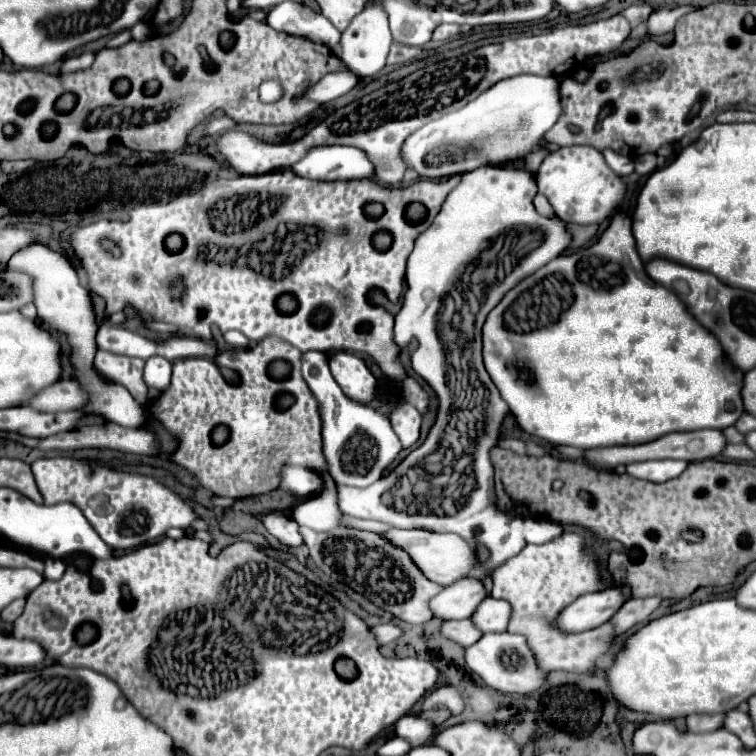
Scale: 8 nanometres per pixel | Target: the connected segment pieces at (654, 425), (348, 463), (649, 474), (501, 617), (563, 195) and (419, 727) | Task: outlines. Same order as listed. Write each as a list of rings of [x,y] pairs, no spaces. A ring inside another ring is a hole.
[[[616,212],[610,220],[610,226],[604,230],[604,234],[598,238],[596,244],[592,244],[590,248],[580,248],[572,254],[562,254],[552,262],[548,262],[546,266],[542,266],[532,276],[524,278],[500,300],[500,304],[488,314],[482,326],[482,358],[484,358],[486,372],[490,374],[502,400],[508,404],[518,426],[526,434],[536,436],[548,444],[568,444],[582,450],[614,446],[614,444],[644,444],[668,432],[688,432],[688,430],[702,430],[702,428],[722,430],[732,426],[744,412],[742,398],[740,398],[742,372],[738,374],[732,372],[716,338],[686,312],[686,306],[678,300],[678,296],[648,278],[648,274],[644,272],[644,264],[636,252],[636,242],[630,224],[632,222],[626,212]]]
[[[304,352],[302,354],[302,374],[316,396],[318,402],[318,412],[322,420],[322,452],[328,464],[328,474],[338,486],[356,486],[356,488],[366,488],[378,478],[384,476],[388,466],[396,460],[396,456],[402,450],[402,444],[398,436],[394,434],[390,420],[382,414],[376,412],[374,408],[362,406],[340,390],[336,380],[330,374],[328,368],[328,356],[324,352]],[[368,450],[376,450],[374,462],[368,470]]]
[[[648,460],[648,462],[634,462],[626,466],[626,474],[648,480],[648,482],[668,482],[678,478],[688,464],[682,460]]]
[[[486,596],[478,610],[470,616],[474,626],[480,632],[504,632],[510,620],[510,604],[506,600],[496,600],[492,596]]]
[[[564,146],[550,152],[538,168],[536,182],[538,192],[548,198],[556,216],[568,224],[600,224],[614,214],[626,192],[626,184],[606,166],[600,150],[592,146]]]
[[[404,716],[396,722],[396,734],[404,736],[406,740],[410,738],[412,744],[420,746],[420,742],[428,740],[428,736],[436,734],[436,728],[432,722],[426,722],[418,716]]]

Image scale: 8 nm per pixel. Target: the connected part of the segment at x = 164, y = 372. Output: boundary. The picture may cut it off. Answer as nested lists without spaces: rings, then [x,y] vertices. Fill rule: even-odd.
[[[154,356],[154,358],[146,360],[144,382],[148,388],[156,388],[156,390],[164,392],[170,386],[170,374],[172,374],[172,364],[166,358]]]

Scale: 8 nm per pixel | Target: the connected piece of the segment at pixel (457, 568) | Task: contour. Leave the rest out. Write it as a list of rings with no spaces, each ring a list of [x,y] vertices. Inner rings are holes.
[[[388,530],[382,532],[382,538],[388,542],[394,542],[400,550],[406,550],[410,558],[414,558],[414,564],[422,570],[426,578],[440,586],[448,586],[456,580],[462,578],[462,568],[470,568],[474,564],[474,554],[468,548],[468,544],[456,536],[456,534],[438,534],[438,532],[428,532],[428,530]]]

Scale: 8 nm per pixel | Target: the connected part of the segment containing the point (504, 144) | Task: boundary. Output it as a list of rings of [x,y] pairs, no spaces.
[[[530,74],[502,80],[464,108],[432,120],[408,136],[400,150],[402,162],[422,178],[442,178],[524,158],[532,146],[542,142],[544,132],[550,130],[560,116],[558,84],[560,78],[556,76],[544,78]]]

